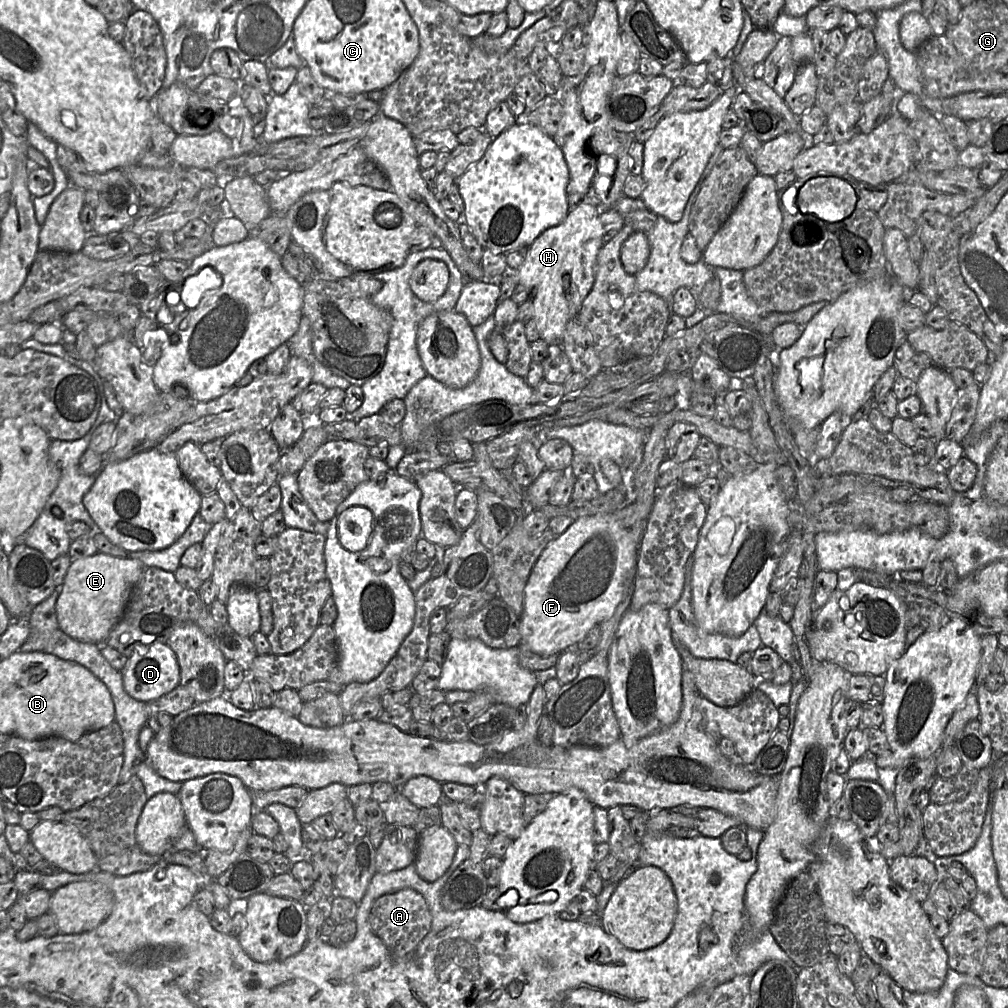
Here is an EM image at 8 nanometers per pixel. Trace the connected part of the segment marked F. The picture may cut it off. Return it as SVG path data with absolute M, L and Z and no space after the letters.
M598 513L595 515L580 516L574 519L573 523L562 534L557 535L556 538L546 546L529 575L524 589L523 612L520 616L521 643L526 645L531 651L540 655L559 655L568 649L576 648L576 644L581 641L594 626L600 625L603 621L608 619L624 599L630 581L634 580L635 582L638 548L643 532L644 524L635 524L630 529L626 529L615 520L613 513Z

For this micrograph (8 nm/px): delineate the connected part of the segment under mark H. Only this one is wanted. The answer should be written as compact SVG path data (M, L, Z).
M590 204L572 206L560 224L543 231L528 247L519 268L507 267L504 273L504 276L516 276L518 283L526 287L528 300L533 303L533 320L540 338L548 345L562 346L567 324L577 317L593 287L597 256L604 244L600 212L601 209Z

